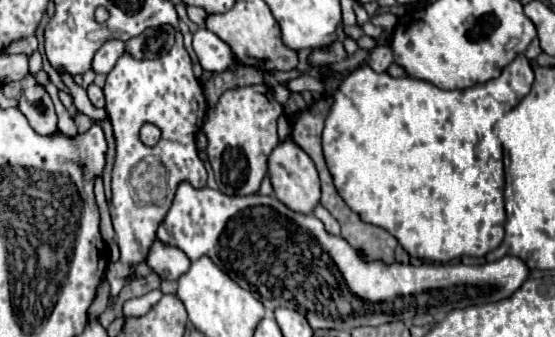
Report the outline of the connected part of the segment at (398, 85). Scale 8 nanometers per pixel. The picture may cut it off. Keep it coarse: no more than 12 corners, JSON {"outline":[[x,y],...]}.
{"outline":[[368,65],[322,131],[334,187],[410,257],[504,237],[494,125],[534,83]]}

